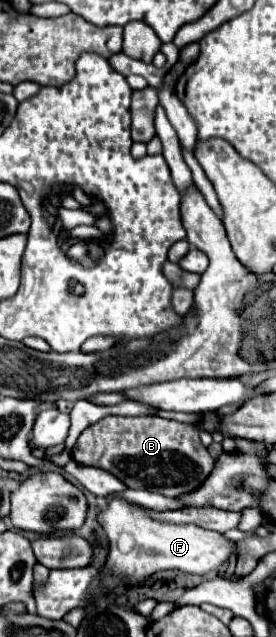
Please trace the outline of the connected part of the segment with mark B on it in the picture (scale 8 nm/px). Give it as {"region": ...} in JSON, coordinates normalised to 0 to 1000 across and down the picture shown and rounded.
{"region":[[[391,651],[304,673],[254,711],[275,727],[377,736],[471,768],[536,768],[594,780],[688,774],[688,768],[710,768],[775,733],[775,721],[732,699],[703,667],[572,651]]]}

